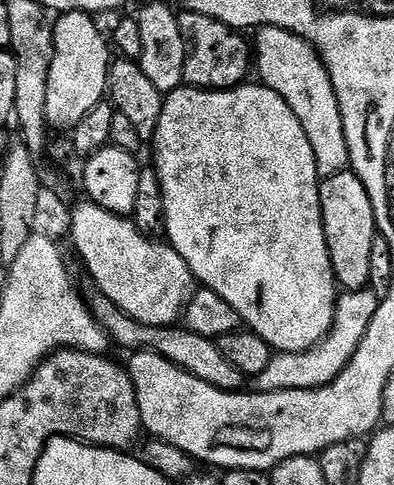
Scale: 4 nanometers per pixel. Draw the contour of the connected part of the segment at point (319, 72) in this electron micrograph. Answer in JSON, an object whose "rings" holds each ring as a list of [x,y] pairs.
{"rings":[[[264,26],[255,30],[256,45],[254,41],[254,69],[260,72],[259,80],[282,99],[298,115],[298,123],[302,123],[302,131],[306,131],[306,139],[310,139],[310,147],[314,147],[314,163],[321,179],[330,175],[338,175],[345,172],[350,165],[350,151],[346,143],[346,131],[342,127],[342,111],[338,107],[338,95],[334,91],[334,83],[331,75],[324,65],[324,59],[316,52],[315,45],[311,45],[306,39],[294,35],[290,31],[282,31],[282,27]]]}

